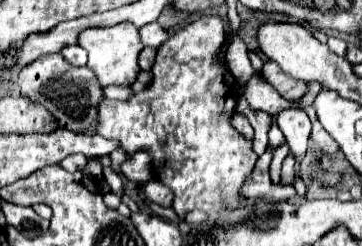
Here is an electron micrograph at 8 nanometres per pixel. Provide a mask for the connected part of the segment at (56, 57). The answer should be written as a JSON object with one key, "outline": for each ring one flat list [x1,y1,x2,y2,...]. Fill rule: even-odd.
{"outline":[[49,54,21,68,17,84,23,96,43,104,49,112,53,112,53,116,59,120,59,126,79,134,95,134,95,130,91,130,91,126,95,126,95,106,99,106,105,96,103,86,99,86,99,80,91,68,71,66,61,54]]}

